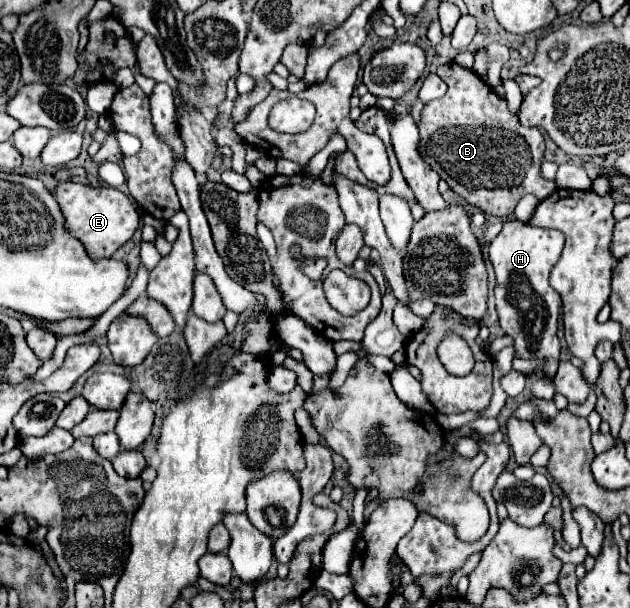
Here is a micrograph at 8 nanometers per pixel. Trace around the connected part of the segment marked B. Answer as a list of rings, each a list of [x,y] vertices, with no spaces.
[[[448,63],[438,67],[438,75],[448,85],[448,91],[444,97],[424,105],[418,129],[420,155],[440,179],[470,205],[504,219],[514,219],[514,207],[526,193],[536,195],[540,201],[552,195],[554,181],[546,181],[540,175],[542,133],[536,127],[524,127],[518,113],[512,115],[508,111],[506,99],[484,85],[474,71]]]

